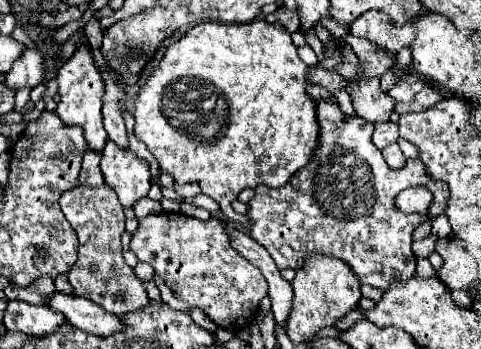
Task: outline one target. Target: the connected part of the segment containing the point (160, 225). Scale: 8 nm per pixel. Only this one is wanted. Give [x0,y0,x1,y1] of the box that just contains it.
[130,213,266,331]

